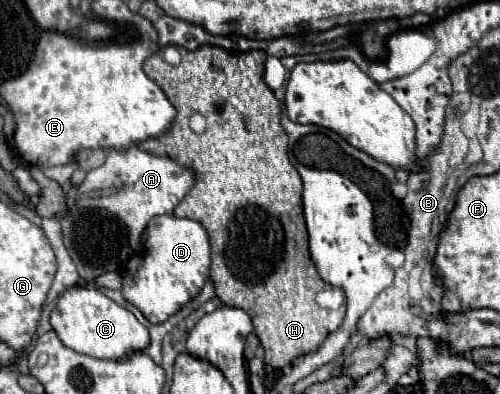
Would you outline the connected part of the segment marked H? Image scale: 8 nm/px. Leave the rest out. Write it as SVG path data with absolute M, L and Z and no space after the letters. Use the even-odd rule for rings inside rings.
M211 44L199 46L197 50L181 48L179 66L167 64L161 52L147 58L143 62L145 74L167 94L177 116L165 134L137 142L137 148L151 154L171 156L179 164L195 170L195 186L179 202L175 216L205 226L211 244L211 280L217 296L223 304L243 308L251 314L255 334L265 348L265 362L273 368L283 368L293 358L317 350L325 336L341 326L345 308L327 310L315 302L315 296L325 282L305 254L307 232L303 226L303 184L299 172L287 158L287 134L281 126L281 104L263 80L265 60L267 54L263 50L231 52ZM191 112L205 116L207 130L203 134L195 134L189 128Z

